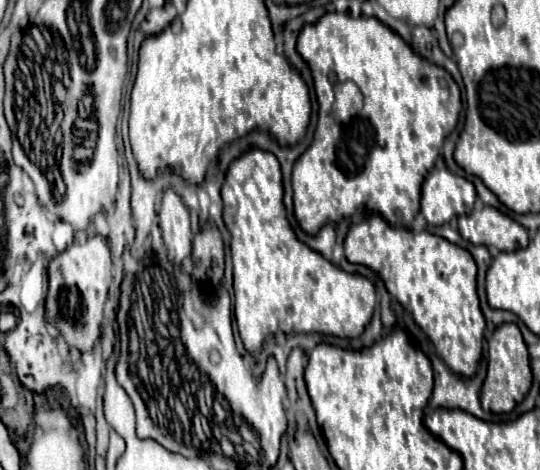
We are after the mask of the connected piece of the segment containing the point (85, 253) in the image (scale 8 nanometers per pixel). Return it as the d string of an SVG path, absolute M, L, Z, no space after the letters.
M92 237L84 245L72 243L70 249L50 261L44 317L48 325L60 331L68 349L76 349L78 353L92 351L104 323L104 303L108 299L110 283L112 259L110 249L102 237Z

